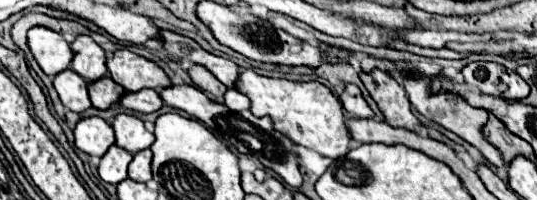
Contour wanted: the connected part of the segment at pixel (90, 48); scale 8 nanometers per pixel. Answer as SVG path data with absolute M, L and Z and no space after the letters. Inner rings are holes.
M77 35L75 41L71 41L71 49L73 49L71 69L75 73L85 77L87 81L95 81L107 75L105 51L99 49L99 45L89 35Z

